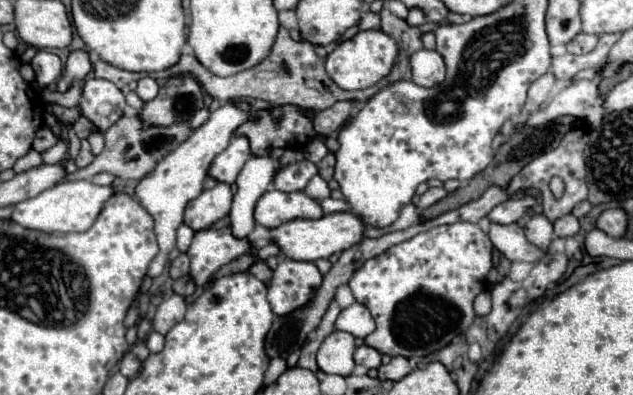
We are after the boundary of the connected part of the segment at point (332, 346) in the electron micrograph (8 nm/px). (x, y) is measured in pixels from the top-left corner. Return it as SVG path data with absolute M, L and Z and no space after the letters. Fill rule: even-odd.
M334 330L318 350L318 368L326 374L350 376L354 370L354 336Z

